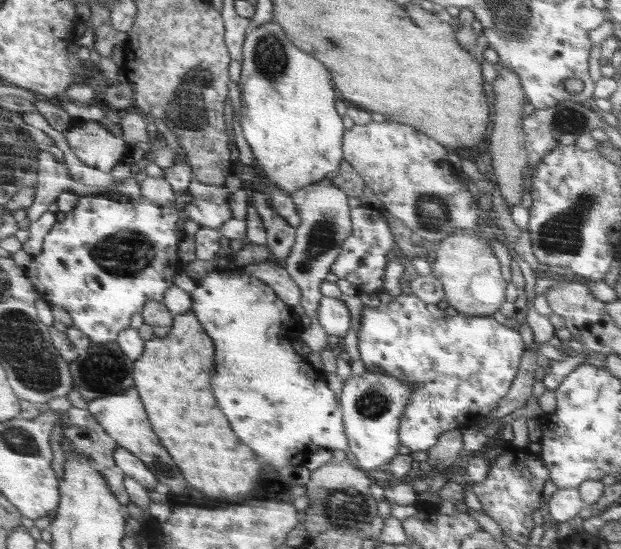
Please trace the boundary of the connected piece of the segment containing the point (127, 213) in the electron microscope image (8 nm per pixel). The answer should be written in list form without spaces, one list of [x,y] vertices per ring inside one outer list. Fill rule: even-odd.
[[[85,190],[66,219],[57,222],[45,236],[43,250],[34,257],[27,274],[39,294],[54,306],[67,309],[74,321],[73,326],[83,330],[95,343],[117,341],[120,334],[131,327],[131,318],[135,314],[142,313],[151,301],[163,302],[167,291],[175,286],[175,276],[181,272],[179,250],[183,236],[186,236],[179,222],[193,220],[202,227],[218,229],[231,217],[228,202],[217,204],[195,200],[179,212],[175,204],[163,206],[145,197],[135,201]]]

